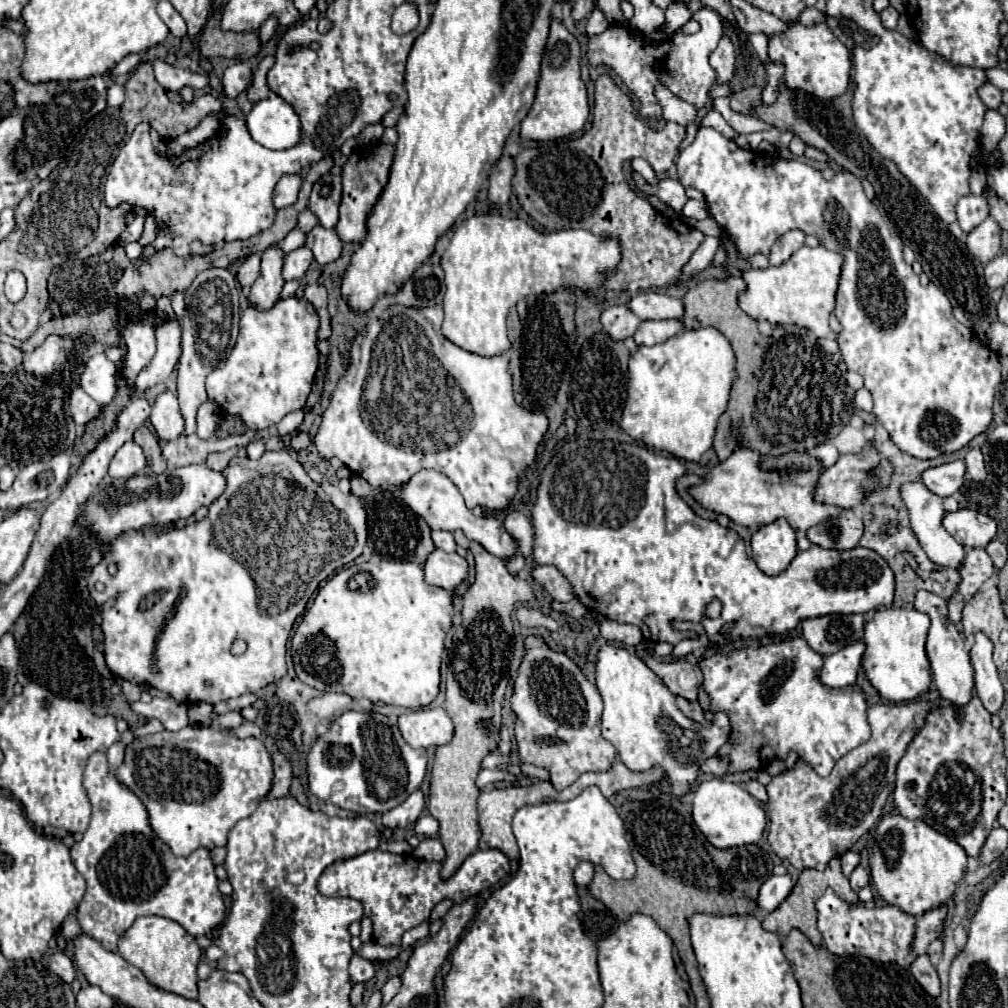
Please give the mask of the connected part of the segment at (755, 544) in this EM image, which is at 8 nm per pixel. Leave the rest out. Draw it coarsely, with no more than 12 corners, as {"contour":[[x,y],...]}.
{"contour":[[784,518],[752,536],[752,558],[768,576],[796,552],[796,532]]}

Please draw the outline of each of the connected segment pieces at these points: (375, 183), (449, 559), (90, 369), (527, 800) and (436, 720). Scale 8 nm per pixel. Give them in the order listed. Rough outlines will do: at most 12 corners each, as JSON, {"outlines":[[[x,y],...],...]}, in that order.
{"outlines":[[[392,144],[354,152],[342,168],[336,232],[366,238],[366,218],[394,162]],[[434,550],[424,564],[426,582],[454,590],[468,576],[456,552]],[[104,352],[86,362],[80,386],[110,404],[122,380],[120,362]],[[550,782],[482,792],[480,848],[518,858],[512,816],[558,798]],[[444,708],[410,710],[398,728],[412,748],[454,738]]]}

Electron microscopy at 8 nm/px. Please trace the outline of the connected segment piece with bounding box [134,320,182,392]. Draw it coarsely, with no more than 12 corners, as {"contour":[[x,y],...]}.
{"contour":[[180,324],[156,330],[156,354],[136,378],[146,392],[174,370],[180,358]]}

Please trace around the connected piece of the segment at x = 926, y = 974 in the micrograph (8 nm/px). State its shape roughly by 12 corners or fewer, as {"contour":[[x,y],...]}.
{"contour":[[928,954],[916,956],[910,972],[934,998],[940,996],[940,978]]}

